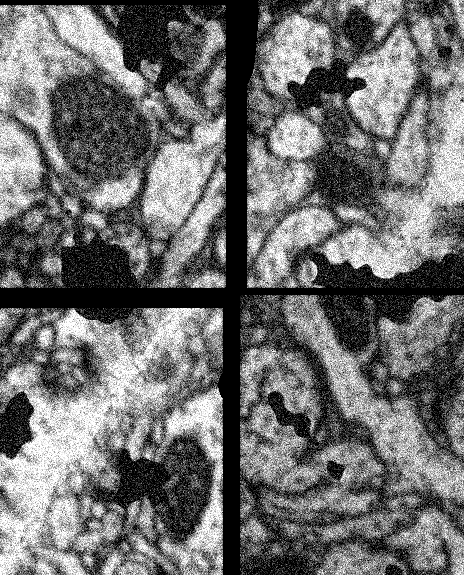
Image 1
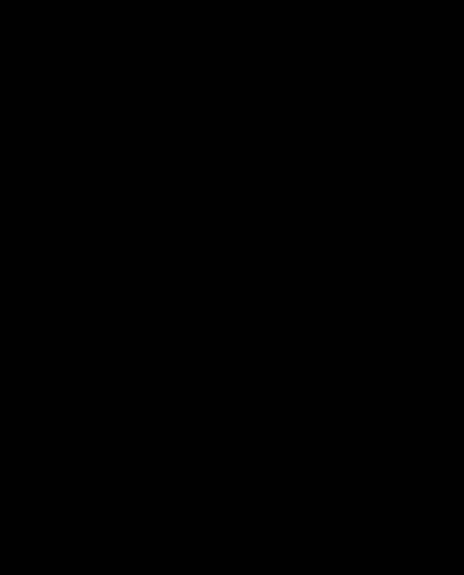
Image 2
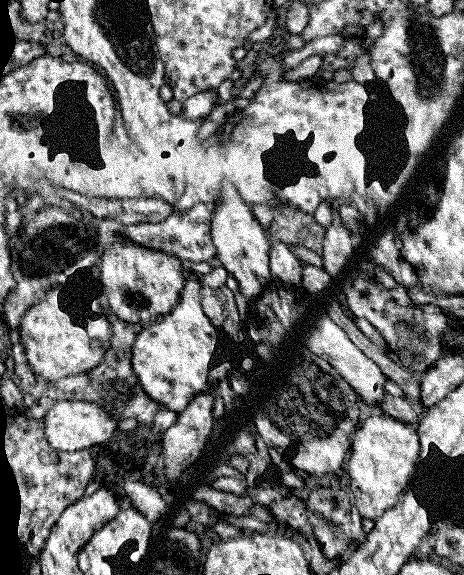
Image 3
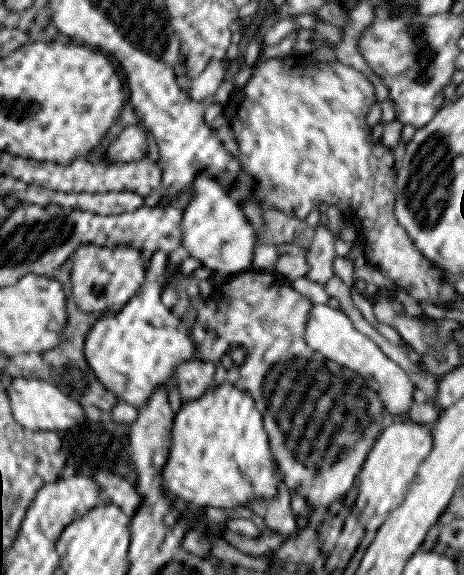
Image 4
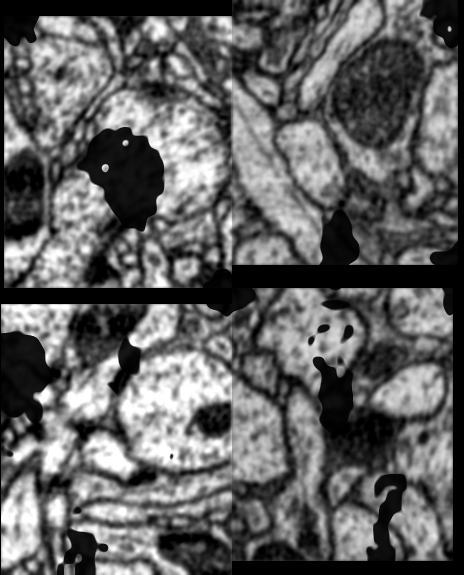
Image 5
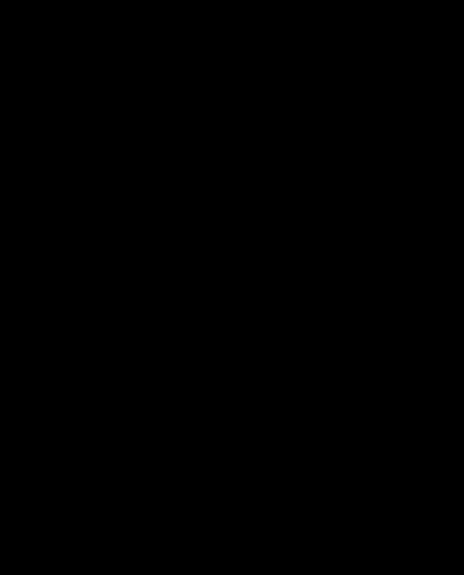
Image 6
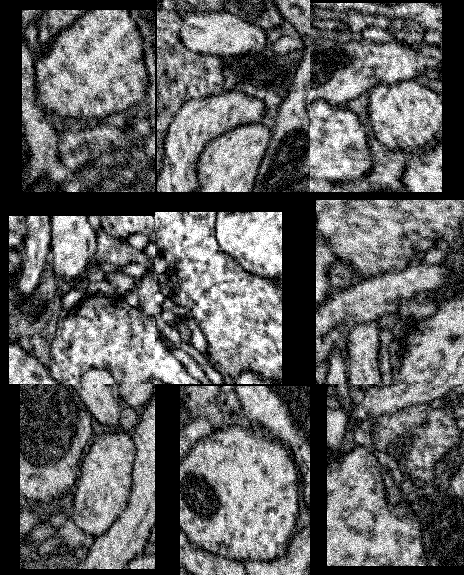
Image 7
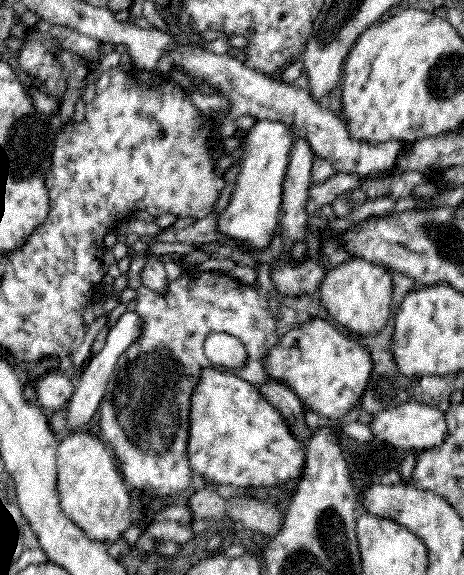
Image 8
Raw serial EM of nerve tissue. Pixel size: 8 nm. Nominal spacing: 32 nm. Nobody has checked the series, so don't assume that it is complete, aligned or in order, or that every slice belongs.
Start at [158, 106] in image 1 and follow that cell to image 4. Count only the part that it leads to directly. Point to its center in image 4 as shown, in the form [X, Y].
[423, 413]

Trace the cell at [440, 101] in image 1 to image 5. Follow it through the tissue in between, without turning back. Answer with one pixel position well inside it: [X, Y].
[260, 370]

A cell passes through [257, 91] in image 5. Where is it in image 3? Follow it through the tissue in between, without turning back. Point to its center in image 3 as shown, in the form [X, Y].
[451, 372]

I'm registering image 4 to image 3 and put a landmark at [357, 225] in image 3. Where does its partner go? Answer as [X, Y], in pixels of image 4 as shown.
[340, 219]

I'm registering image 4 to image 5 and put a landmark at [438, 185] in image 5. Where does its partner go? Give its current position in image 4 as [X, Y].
[262, 510]

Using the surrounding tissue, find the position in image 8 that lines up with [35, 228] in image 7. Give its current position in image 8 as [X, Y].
[298, 205]

